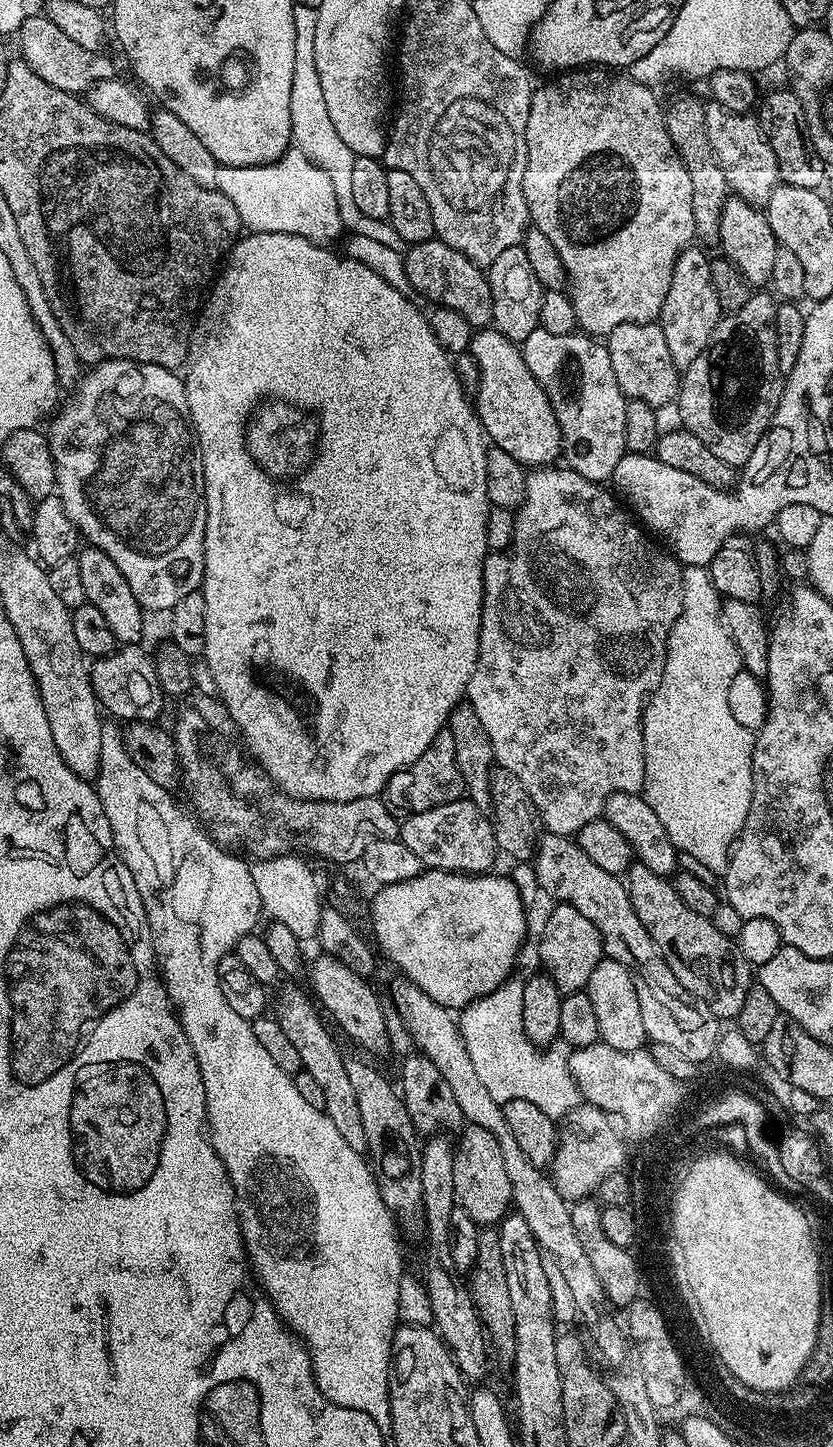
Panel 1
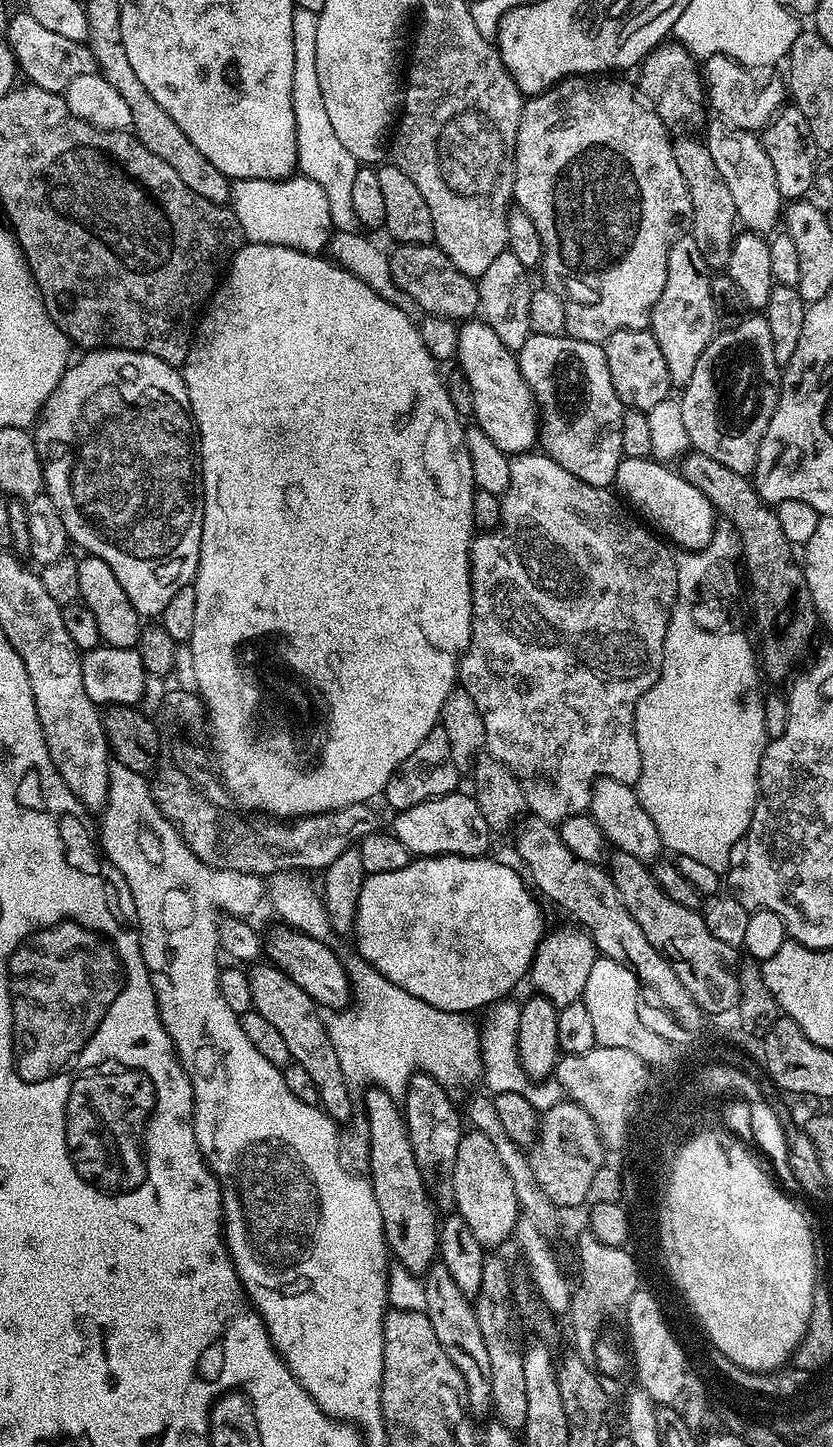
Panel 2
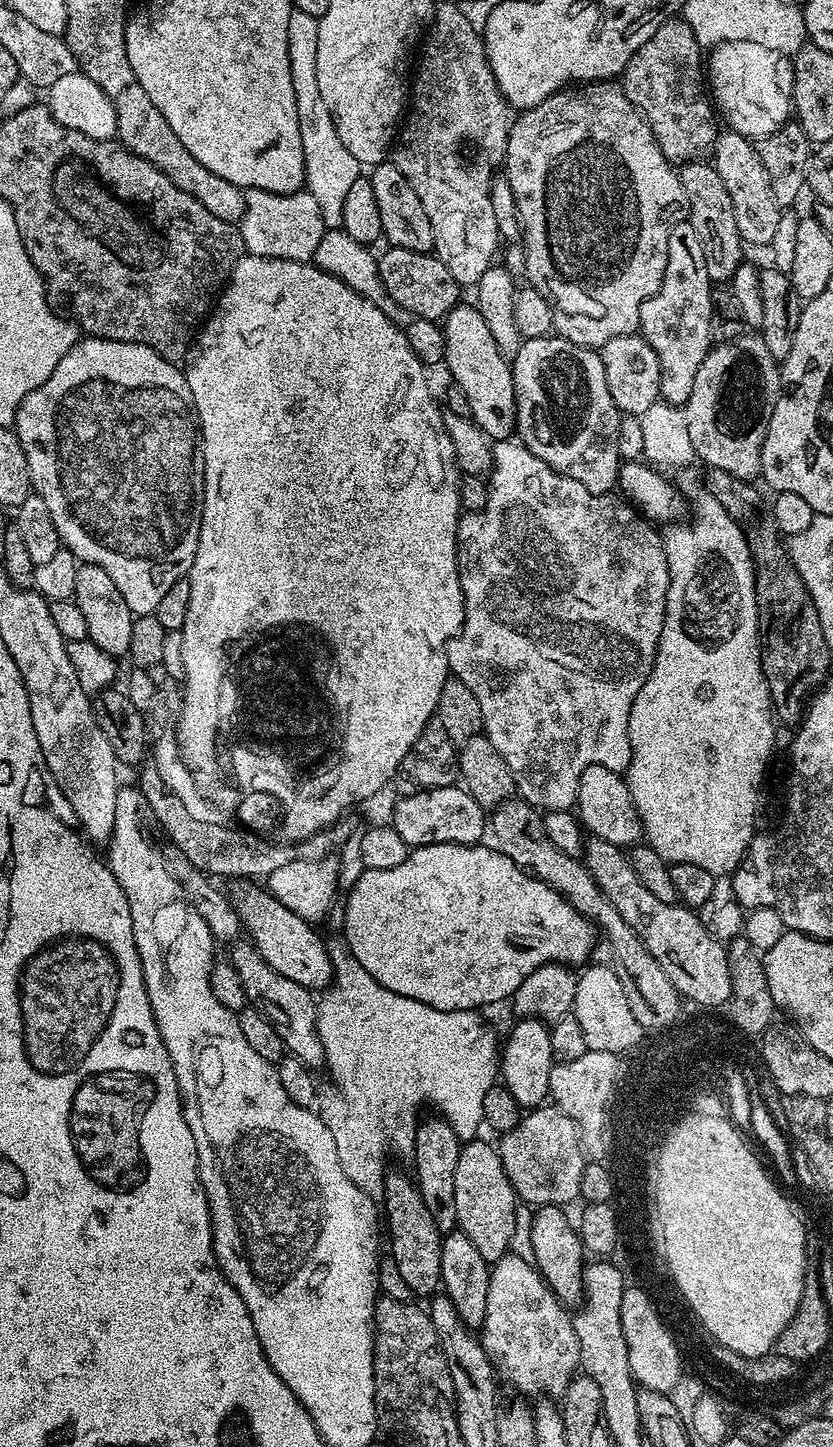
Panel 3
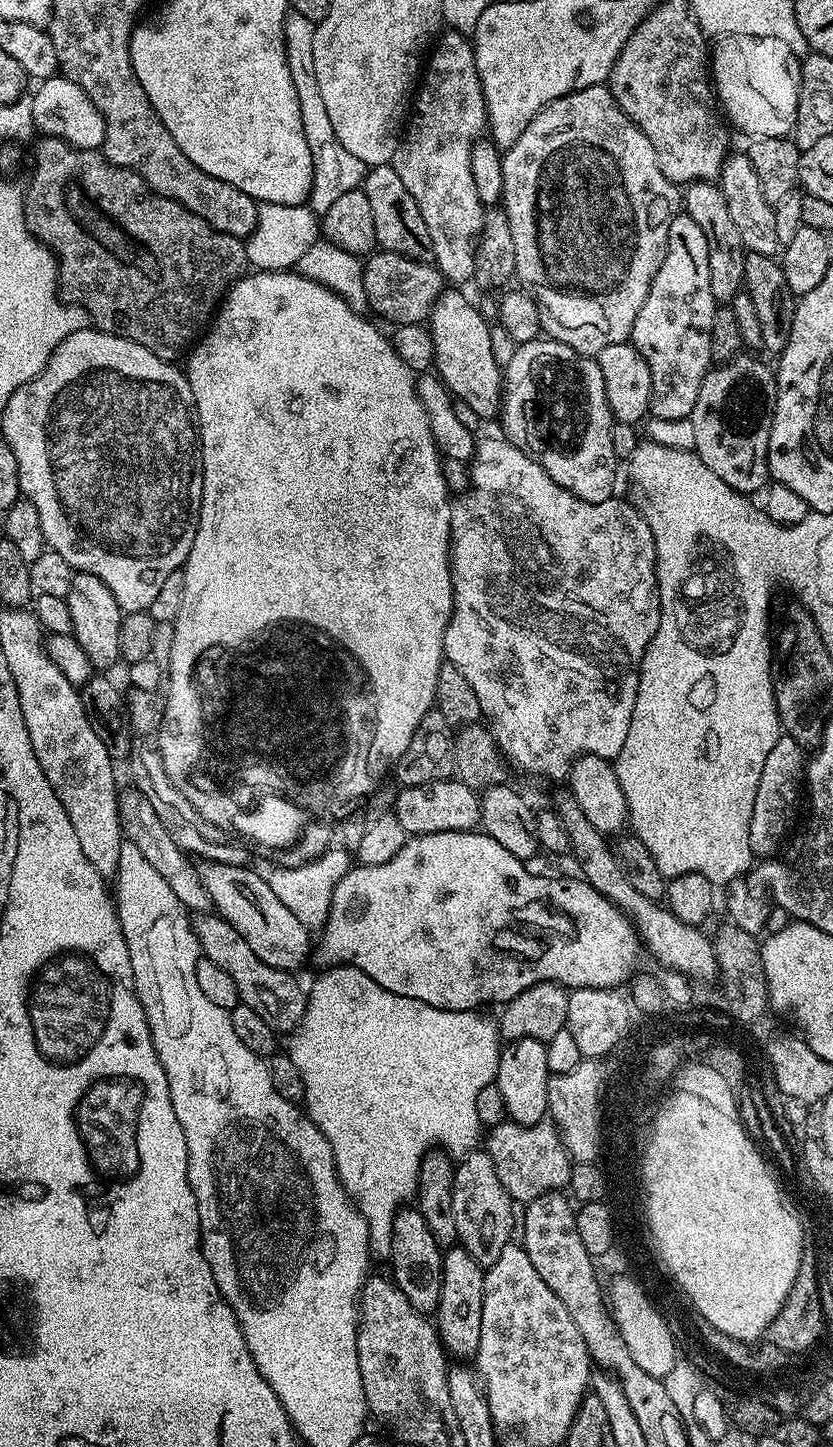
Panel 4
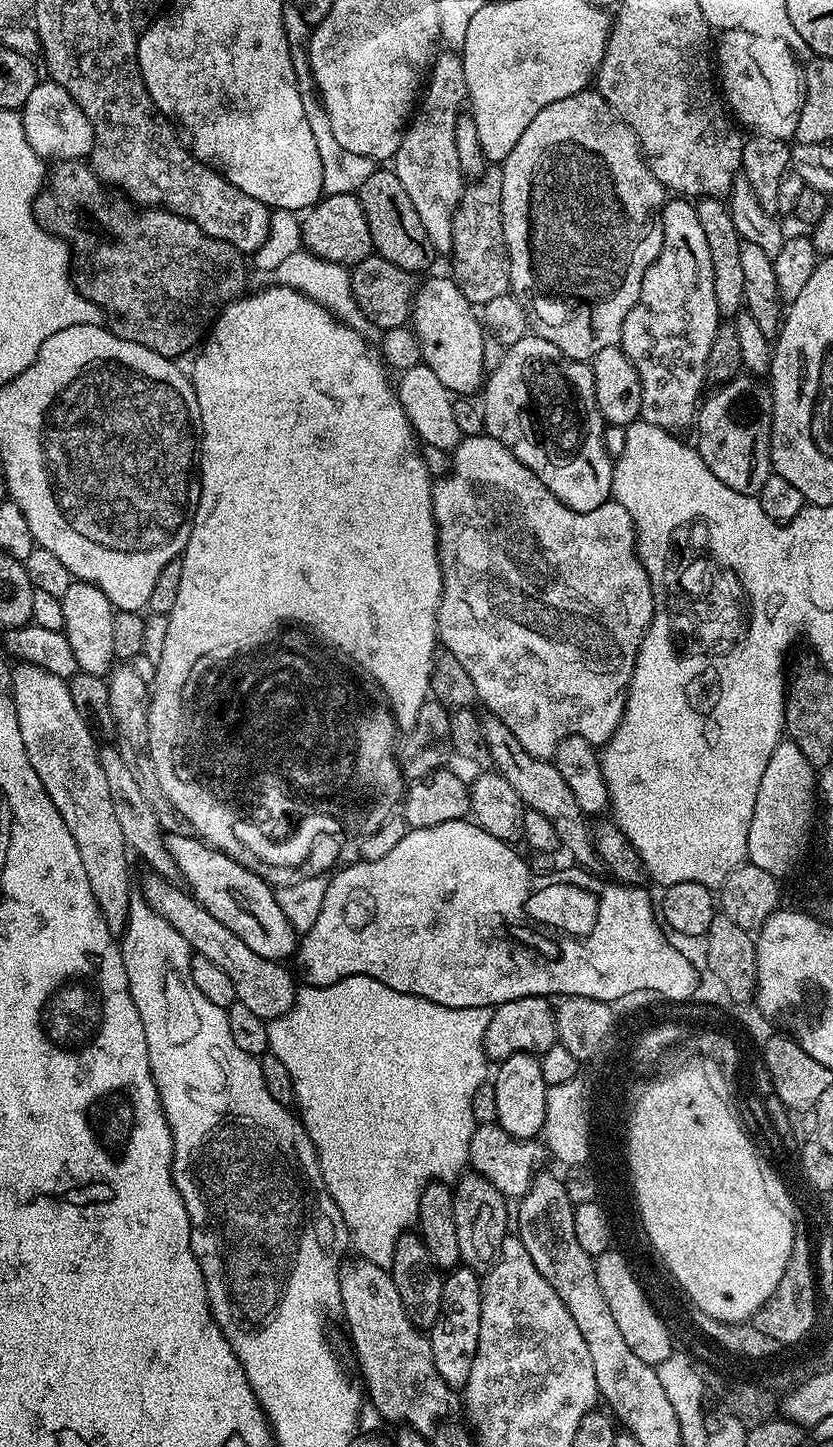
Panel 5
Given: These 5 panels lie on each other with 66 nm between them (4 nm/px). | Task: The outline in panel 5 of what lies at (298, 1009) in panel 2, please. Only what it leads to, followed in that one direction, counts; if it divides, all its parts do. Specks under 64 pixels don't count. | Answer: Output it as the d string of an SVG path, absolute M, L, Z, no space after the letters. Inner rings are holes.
M148 874L144 880L142 898L153 910L162 914L162 918L166 918L166 922L170 922L170 926L174 926L174 930L182 934L182 938L186 938L195 955L214 962L214 966L218 966L218 970L222 970L222 974L226 974L226 978L234 982L234 994L239 1004L247 1006L266 1022L276 1020L290 1011L298 991L293 973L288 973L283 963L262 958L262 954L254 954L254 950L250 950L250 946L246 946L246 942L242 942L242 938L234 934L234 930L226 930L226 926L222 926L222 922L218 922L218 918L214 918L210 910L203 908L187 891L179 892L176 887L173 881Z

